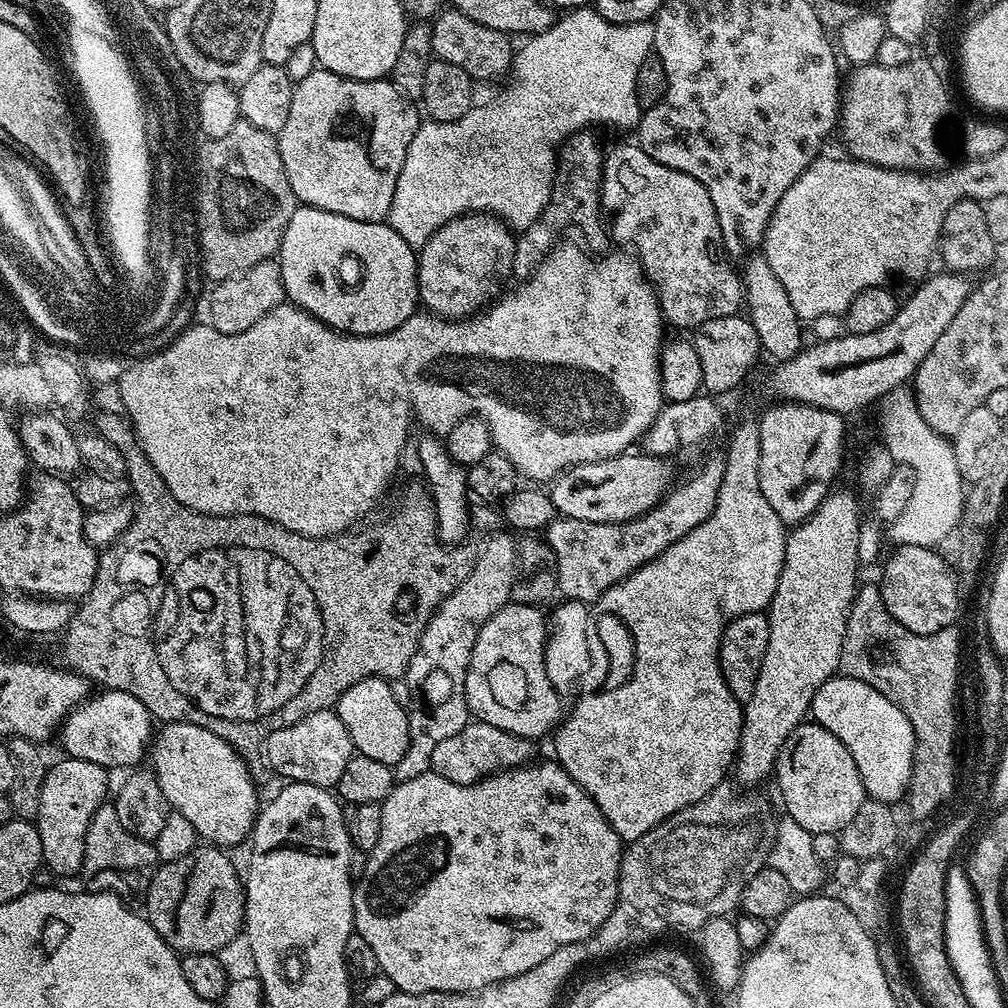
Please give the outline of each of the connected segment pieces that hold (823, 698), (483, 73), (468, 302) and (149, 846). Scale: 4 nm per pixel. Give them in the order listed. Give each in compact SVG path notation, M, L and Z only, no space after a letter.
M837 674L828 680L822 687L817 690L812 699L810 716L815 723L822 725L826 730L830 730L830 734L834 734L838 738L838 742L842 742L842 746L846 746L846 750L850 750L850 754L854 758L854 762L858 766L858 774L864 783L865 793L871 799L881 800L884 804L893 806L899 805L900 800L903 801L908 795L908 785L912 783L912 763L914 762L914 754L916 753L916 735L914 734L914 726L910 726L910 718L903 712L898 704L890 702L890 698L886 698L886 694L882 694L878 690L874 690L874 686L870 686L866 682L856 680L852 676Z
M444 10L431 21L432 25L432 54L435 59L445 60L460 66L473 81L492 80L495 76L500 76L504 71L511 69L514 64L514 47L510 41L509 33L499 32L490 26L484 26L482 22L476 22L466 14L455 10Z
M472 212L446 222L419 249L416 265L419 303L445 318L467 318L479 313L501 295L504 279L512 276L516 242L513 229L495 214Z
M106 802L96 811L86 832L86 850L84 864L79 875L89 889L94 892L110 892L113 896L143 898L148 895L148 887L158 867L155 843L138 838L118 822L116 805Z

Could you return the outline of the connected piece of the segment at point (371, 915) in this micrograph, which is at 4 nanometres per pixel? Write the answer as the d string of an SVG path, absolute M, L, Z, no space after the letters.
M549 758L545 764L533 762L523 768L509 768L506 772L497 772L496 775L479 780L476 784L450 782L446 778L442 778L438 773L429 770L429 772L422 774L418 778L410 778L397 783L392 792L384 799L383 804L380 805L380 809L382 810L382 834L378 837L378 846L374 846L374 850L367 853L368 861L362 878L355 881L352 890L352 922L354 931L362 934L362 938L366 938L366 943L374 950L374 954L378 957L380 972L383 975L388 975L388 980L393 984L391 986L393 989L409 992L410 994L422 994L423 992L478 992L486 986L496 984L499 980L509 980L518 974L526 974L530 970L534 970L534 966L546 962L546 958L550 958L550 954L554 954L557 944L562 943L565 945L566 942L590 938L590 934L597 932L610 918L610 914L614 910L616 899L618 898L618 886L620 885L620 858L622 855L620 835L608 825L602 810L594 802L594 798L590 798L590 794L586 794L586 790L582 790L582 786L578 786L578 782L574 782L574 778L570 778L570 774L566 774L564 767L555 759Z

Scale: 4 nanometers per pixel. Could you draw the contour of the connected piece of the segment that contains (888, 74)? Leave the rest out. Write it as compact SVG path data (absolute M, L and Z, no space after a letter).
M906 61L902 66L882 66L878 63L861 64L851 69L852 73L847 73L842 84L842 95L840 98L840 110L838 113L838 136L844 143L844 148L849 157L853 160L865 160L867 164L877 164L883 168L895 168L897 170L940 170L945 167L944 148L940 145L940 127L944 124L944 119L948 116L948 88L944 85L944 80L940 77L940 68L930 61Z

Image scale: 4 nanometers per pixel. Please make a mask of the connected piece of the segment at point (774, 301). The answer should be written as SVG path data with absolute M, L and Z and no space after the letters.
M752 254L743 261L742 287L744 289L744 304L748 321L758 330L761 349L773 356L773 361L789 360L791 356L797 356L802 347L800 341L800 327L802 321L800 315L794 310L789 296L786 294L782 282L778 282L778 274L770 270L770 262L762 254Z

